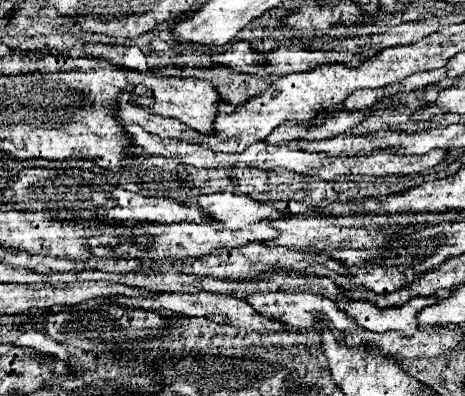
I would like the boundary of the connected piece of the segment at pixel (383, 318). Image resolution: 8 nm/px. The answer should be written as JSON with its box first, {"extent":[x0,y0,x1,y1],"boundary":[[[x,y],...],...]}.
{"extent":[344,296,438,334],"boundary":[[[418,296],[402,306],[378,308],[376,304],[366,300],[348,300],[344,302],[344,312],[352,316],[364,330],[372,330],[372,332],[398,330],[404,334],[414,334],[416,316],[422,312],[422,308],[432,306],[436,302],[438,300],[434,296]]]}

